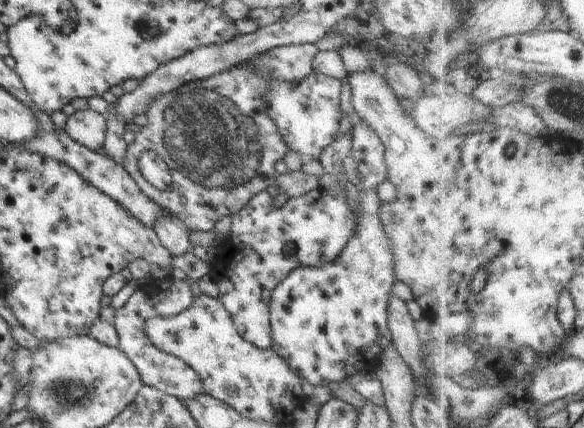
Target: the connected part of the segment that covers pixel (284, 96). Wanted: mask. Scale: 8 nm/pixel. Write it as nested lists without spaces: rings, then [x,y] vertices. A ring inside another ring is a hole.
[[[313,71],[297,81],[273,80],[270,83],[270,88],[262,95],[262,100],[267,104],[268,116],[275,122],[280,136],[290,150],[303,158],[317,160],[323,149],[339,138],[339,120],[342,118],[342,105],[339,103],[341,83],[342,80]]]

